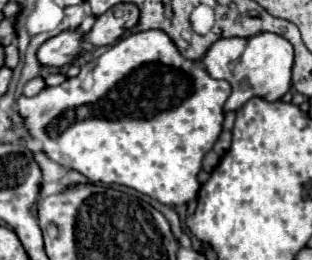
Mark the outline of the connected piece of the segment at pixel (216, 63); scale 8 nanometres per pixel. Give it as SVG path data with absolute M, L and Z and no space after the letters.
M258 33L254 37L228 37L218 39L218 43L214 43L214 47L210 47L210 51L204 55L202 63L214 79L224 79L232 85L232 93L224 105L224 111L236 111L252 97L276 101L290 89L294 47L274 33Z

